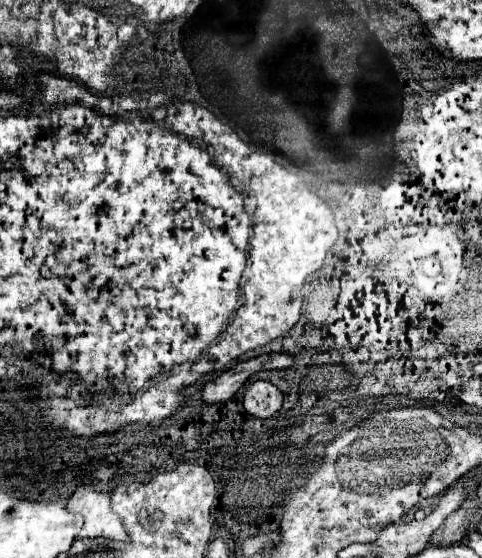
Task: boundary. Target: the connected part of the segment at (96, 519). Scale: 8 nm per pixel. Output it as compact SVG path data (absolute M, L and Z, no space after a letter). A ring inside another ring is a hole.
M81 484L69 498L69 510L81 512L85 518L79 538L109 538L109 540L127 540L127 532L115 516L107 492L95 490L91 484Z

